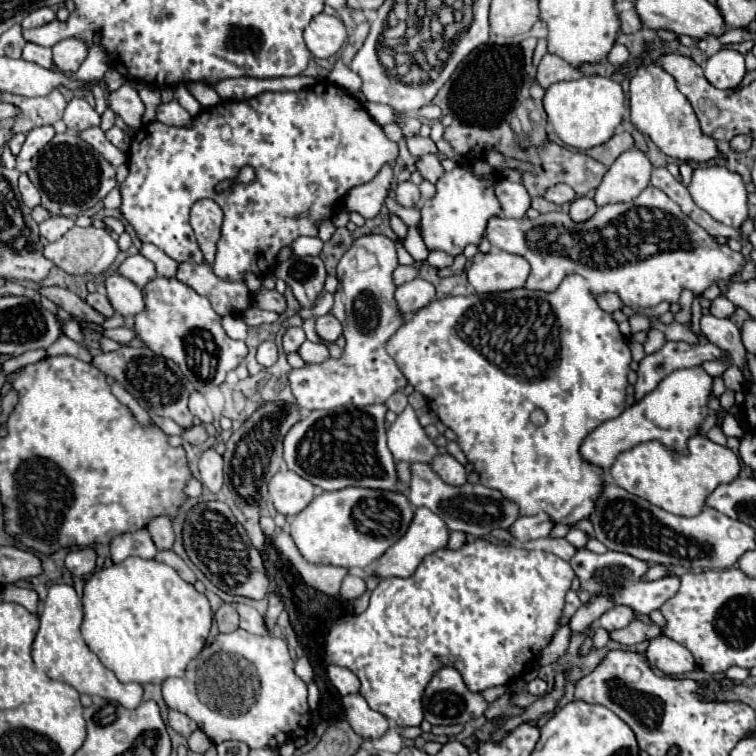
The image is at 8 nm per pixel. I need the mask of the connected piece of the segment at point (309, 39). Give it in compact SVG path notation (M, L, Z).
M319 13L305 27L305 43L313 53L313 57L317 59L335 55L341 49L345 39L347 39L347 29L333 15Z

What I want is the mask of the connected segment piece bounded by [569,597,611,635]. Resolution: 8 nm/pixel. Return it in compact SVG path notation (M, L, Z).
M601 597L591 599L587 605L581 605L581 607L575 611L575 615L571 617L571 621L569 621L571 633L573 633L573 635L583 633L583 631L585 631L593 621L597 621L607 609L611 609L611 603L609 603L609 599L601 599Z

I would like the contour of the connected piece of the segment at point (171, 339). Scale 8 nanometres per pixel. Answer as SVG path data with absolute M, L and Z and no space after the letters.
M155 277L143 287L145 309L135 315L135 331L143 343L157 355L179 365L195 391L205 393L225 381L225 375L247 357L247 345L233 341L221 327L221 317L213 311L209 299L197 295L177 279Z

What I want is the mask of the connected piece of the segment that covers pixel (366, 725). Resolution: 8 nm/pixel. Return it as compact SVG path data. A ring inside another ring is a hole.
M359 693L343 697L343 707L351 729L363 739L371 739L371 741L381 739L389 731L387 717L371 709L369 703Z

